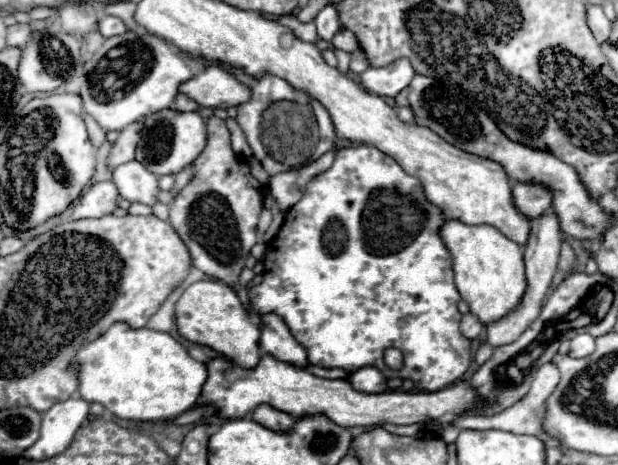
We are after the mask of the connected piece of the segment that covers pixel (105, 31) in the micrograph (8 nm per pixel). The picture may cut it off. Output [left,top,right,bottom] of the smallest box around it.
[98,16,126,38]

